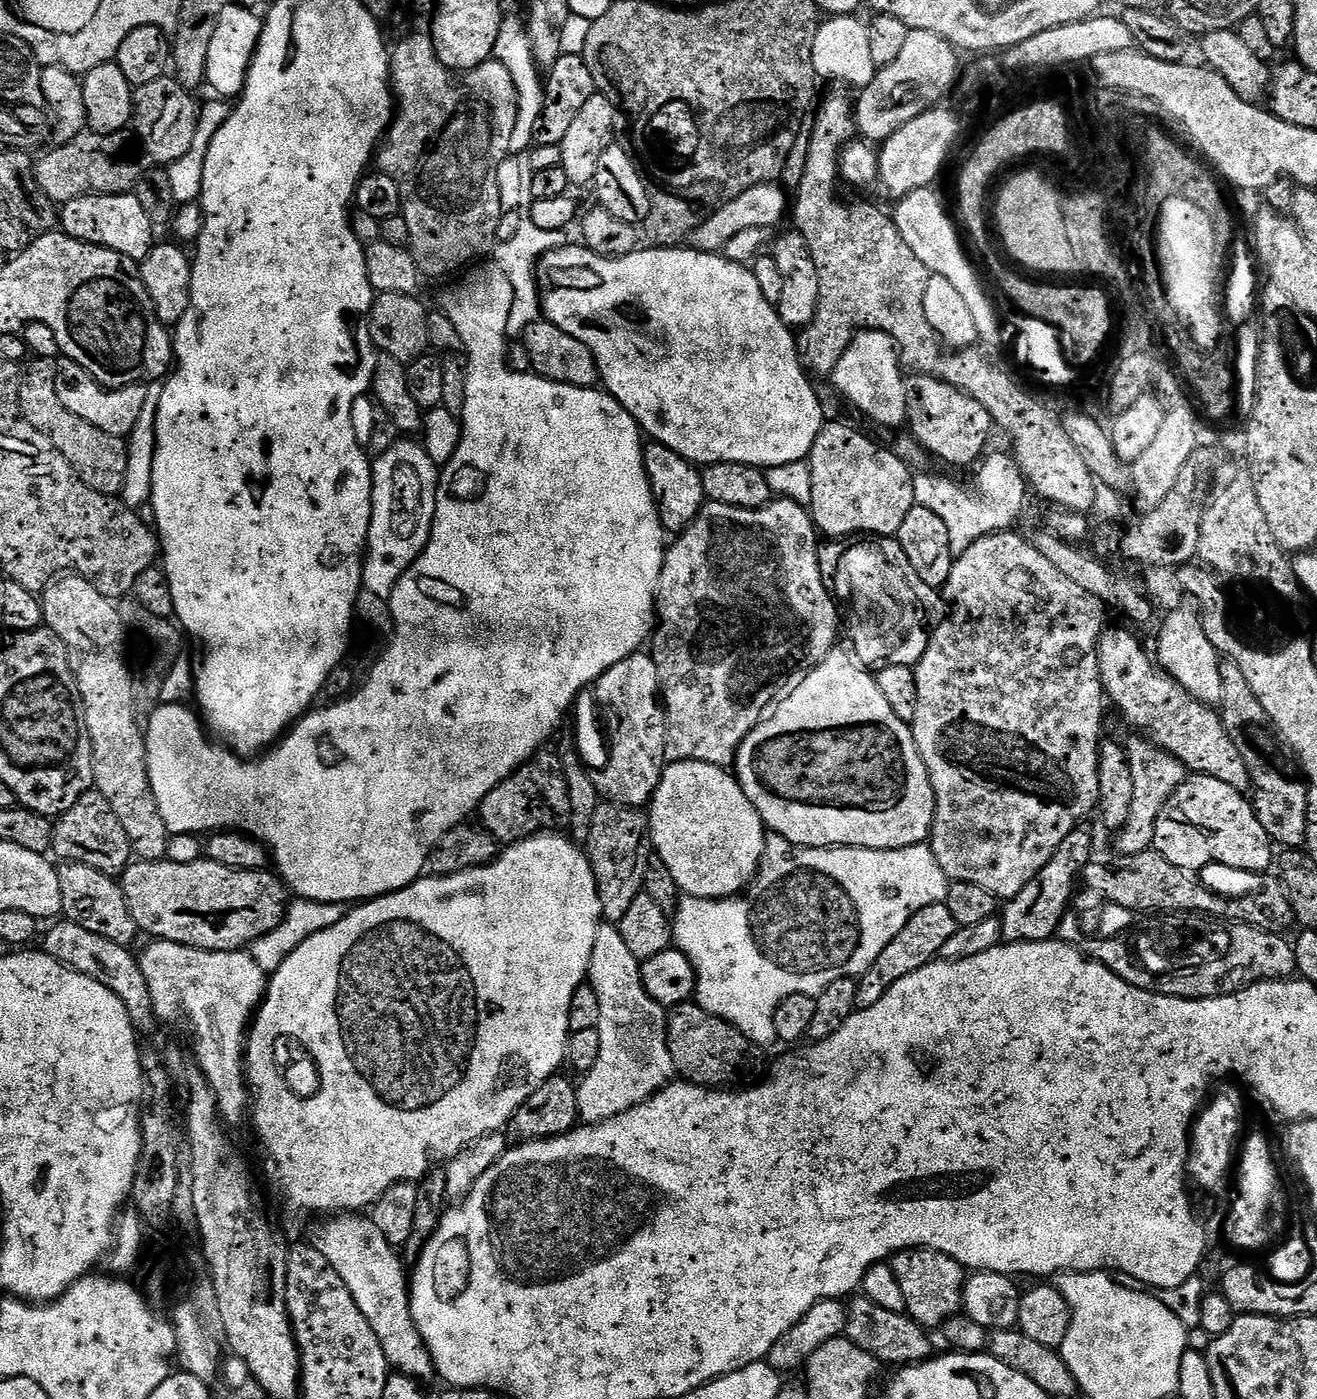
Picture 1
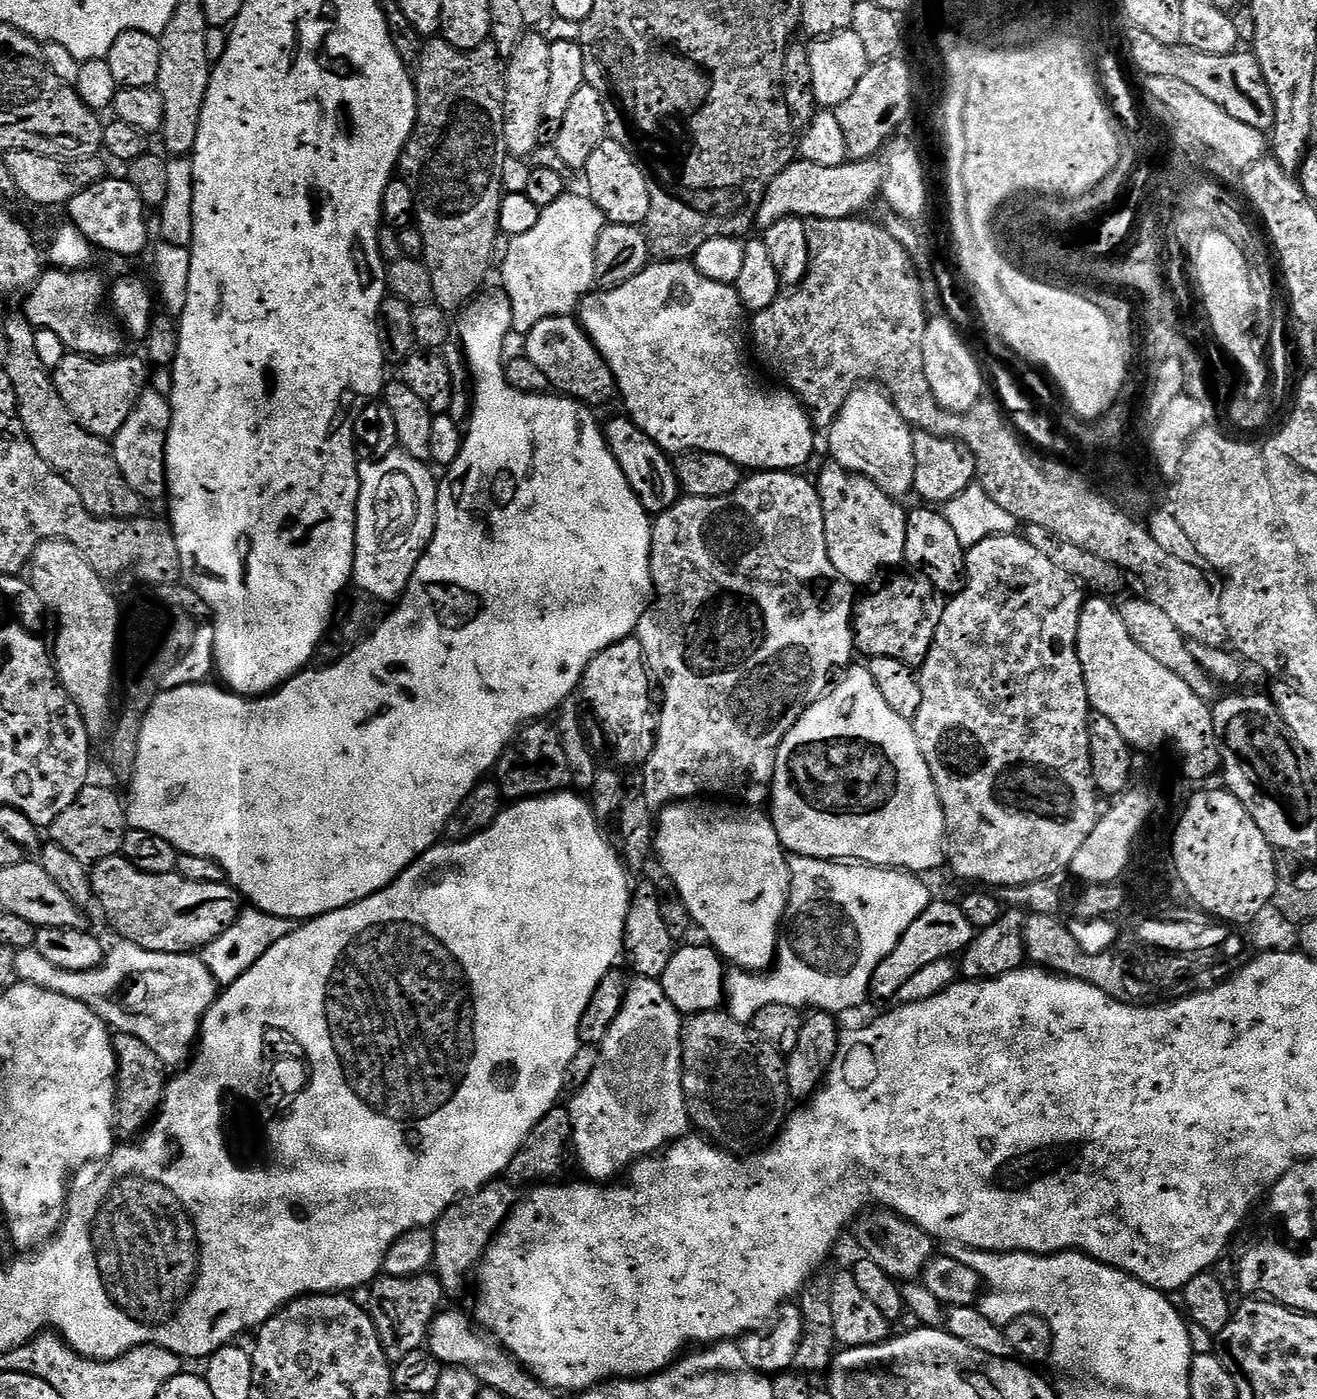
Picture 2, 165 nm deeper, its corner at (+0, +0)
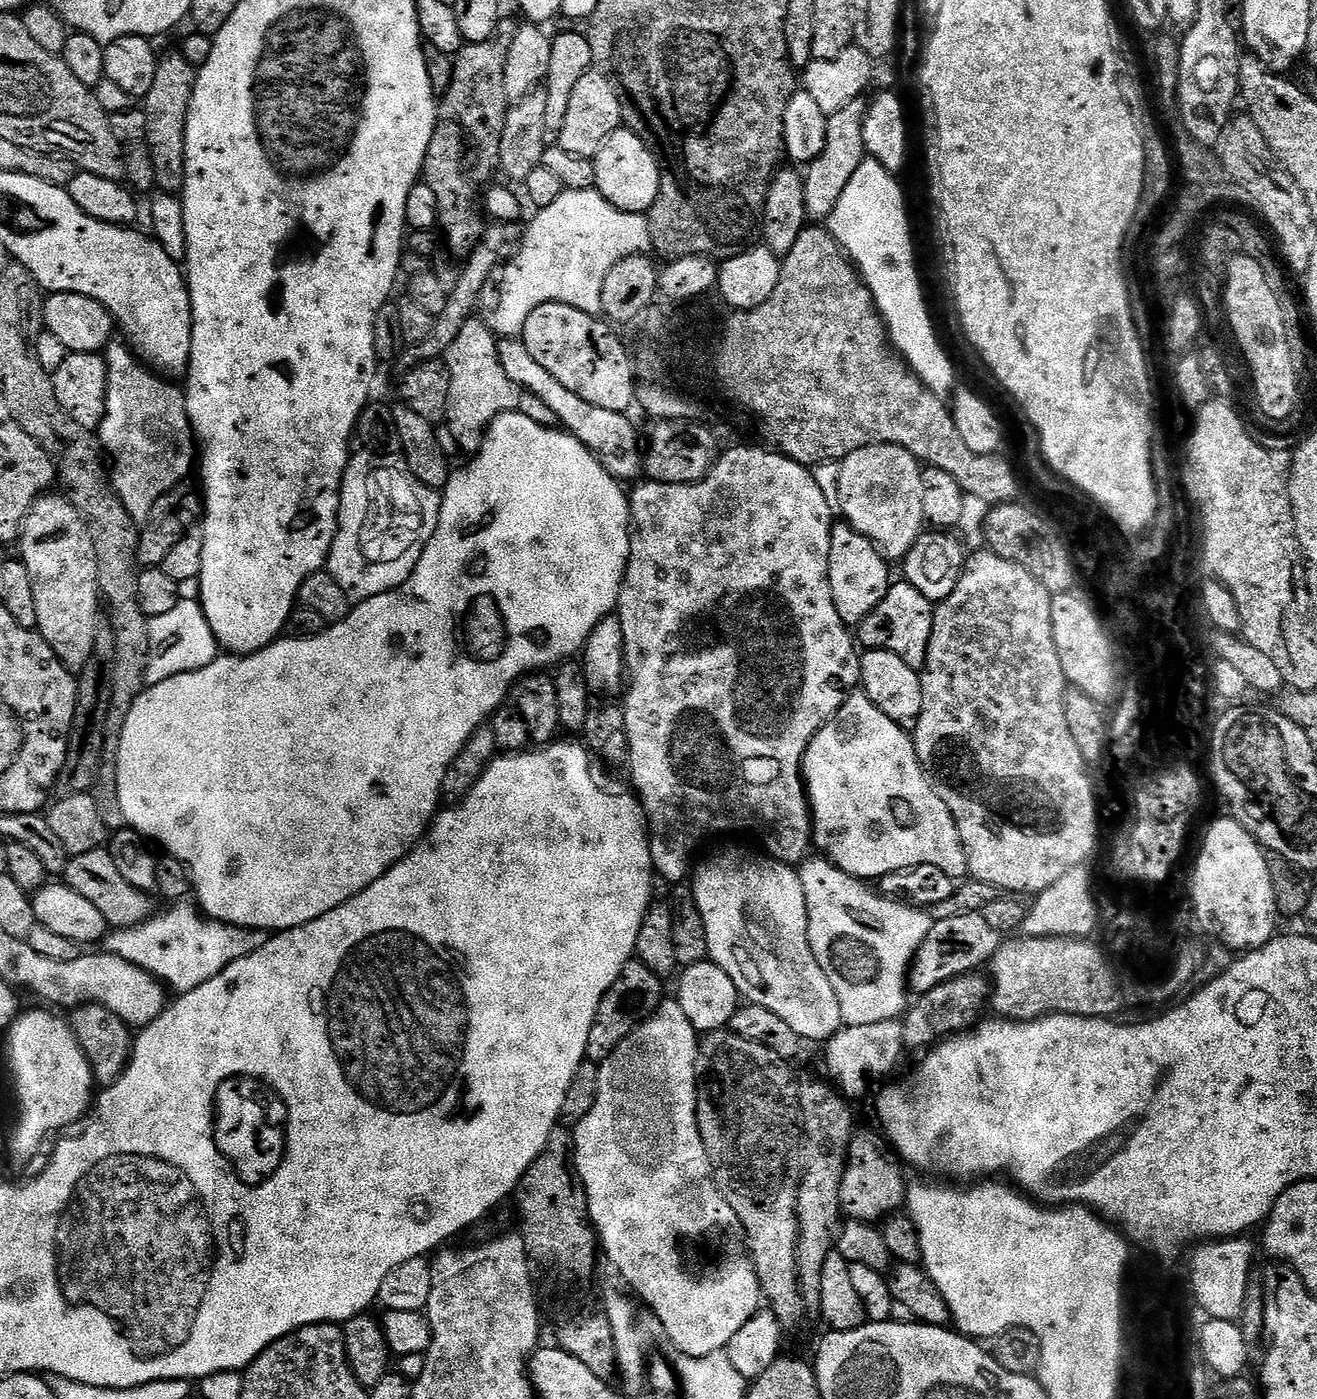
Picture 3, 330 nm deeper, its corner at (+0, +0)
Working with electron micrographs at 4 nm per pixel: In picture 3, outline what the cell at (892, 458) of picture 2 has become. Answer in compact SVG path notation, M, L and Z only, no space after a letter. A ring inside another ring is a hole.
M871 444L868 448L858 448L851 452L848 456L844 457L843 460L839 461L838 468L840 468L840 477L836 480L836 488L840 491L840 508L838 504L838 512L840 512L843 519L851 526L854 530L858 530L858 534L862 534L866 538L870 538L870 542L873 544L879 552L882 553L885 560L889 562L900 562L903 561L904 555L910 550L910 546L920 537L922 529L925 527L925 521L922 514L921 507L921 481L920 474L922 471L922 465L919 460L914 458L914 454L910 454L906 449L899 448L893 444Z

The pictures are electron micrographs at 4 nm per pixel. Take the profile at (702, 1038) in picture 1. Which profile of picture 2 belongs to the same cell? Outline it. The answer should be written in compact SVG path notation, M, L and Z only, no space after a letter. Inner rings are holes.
M715 1010L689 1015L682 1030L684 1059L684 1097L688 1100L688 1115L707 1139L737 1154L756 1150L775 1141L790 1115L788 1100L793 1099L788 1085L788 1062L785 1053L762 1038L755 1027L738 1022L727 1011Z

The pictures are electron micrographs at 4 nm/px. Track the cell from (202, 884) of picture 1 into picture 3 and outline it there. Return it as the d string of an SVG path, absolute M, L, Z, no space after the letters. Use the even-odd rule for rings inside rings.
M107 847L90 850L90 854L78 854L71 857L65 863L62 873L63 883L70 886L70 890L82 894L92 905L102 913L102 918L113 929L132 928L144 923L149 916L153 915L152 896L147 892L130 886L122 874L118 874L118 866L114 866L112 855L108 853Z

